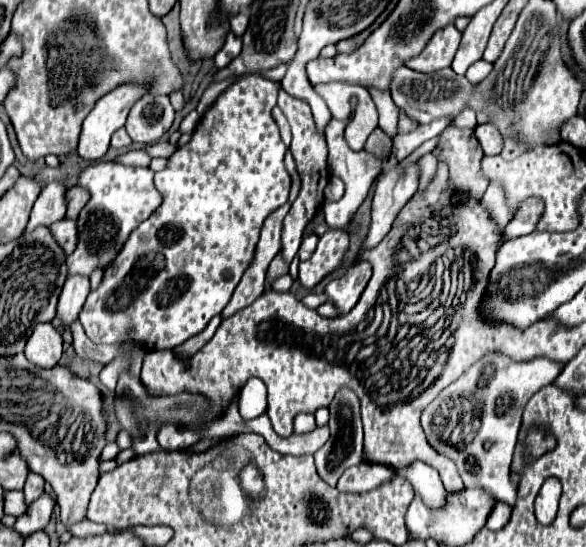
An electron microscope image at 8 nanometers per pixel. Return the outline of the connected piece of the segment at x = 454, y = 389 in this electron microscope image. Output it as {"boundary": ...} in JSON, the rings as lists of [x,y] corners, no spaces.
{"boundary":[[[496,351],[484,355],[452,385],[442,389],[440,395],[422,411],[420,425],[428,443],[456,463],[466,487],[480,485],[512,509],[516,505],[516,489],[508,481],[508,455],[514,453],[522,411],[528,399],[540,391],[540,387],[552,383],[562,369],[564,363],[544,357],[514,361]]]}

